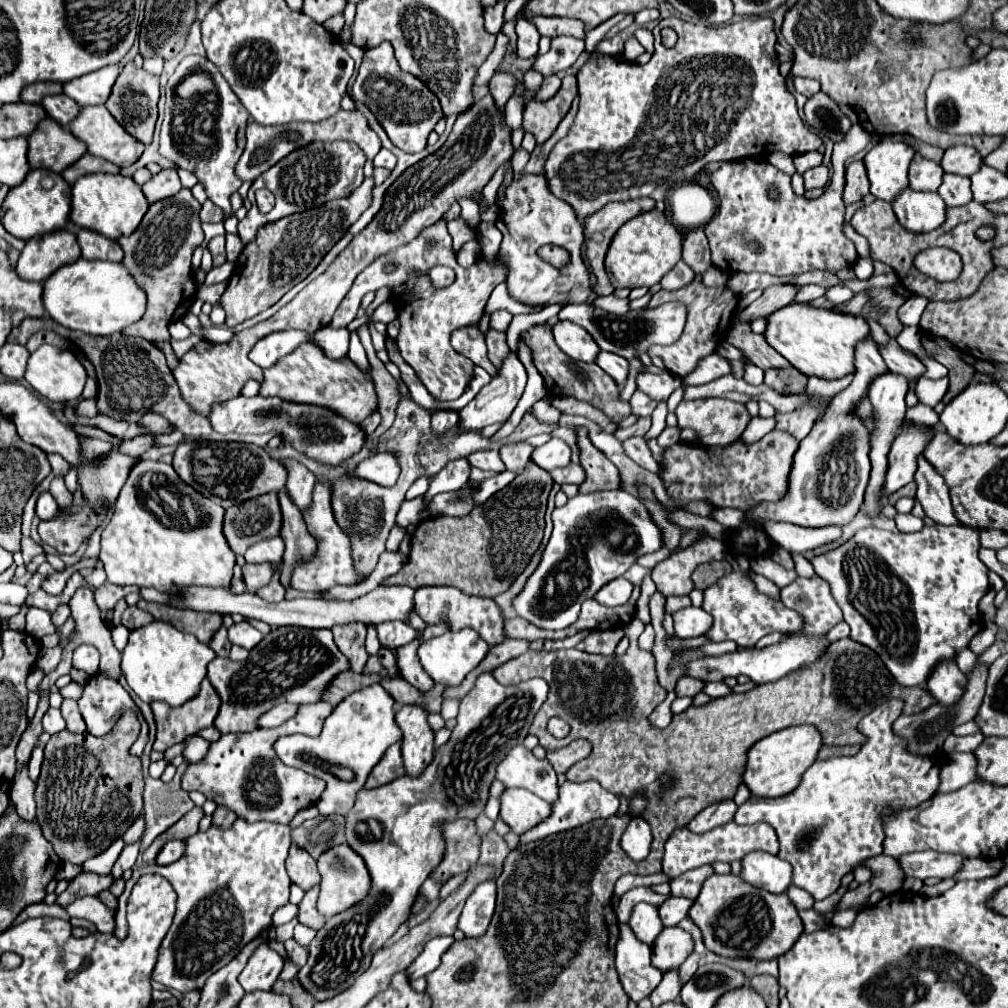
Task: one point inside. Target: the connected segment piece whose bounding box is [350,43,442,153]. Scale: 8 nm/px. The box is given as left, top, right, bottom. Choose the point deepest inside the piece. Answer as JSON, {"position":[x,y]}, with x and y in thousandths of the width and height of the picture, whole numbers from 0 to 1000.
{"position":[403,107]}

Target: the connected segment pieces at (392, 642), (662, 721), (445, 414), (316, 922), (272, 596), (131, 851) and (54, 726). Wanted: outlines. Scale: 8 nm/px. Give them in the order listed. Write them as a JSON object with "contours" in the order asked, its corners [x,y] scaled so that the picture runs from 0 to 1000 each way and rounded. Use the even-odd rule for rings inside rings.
{"contours":[[[[401,616],[375,618],[373,626],[375,626],[377,640],[385,642],[385,644],[393,644],[397,640],[403,640],[413,632],[413,626],[409,622],[405,622]]],[[[663,688],[661,689],[661,693],[649,703],[649,707],[645,707],[645,719],[649,719],[651,723],[657,723],[657,721],[661,721],[663,717],[665,717],[665,713],[667,713],[667,707],[665,707],[665,697],[671,693],[671,688]]],[[[433,406],[429,410],[429,418],[427,418],[427,424],[429,428],[438,434],[442,432],[446,426],[450,426],[454,422],[454,408],[437,408]]],[[[315,878],[312,882],[306,882],[302,886],[302,892],[296,898],[296,914],[310,920],[310,922],[317,922],[321,918],[321,910],[315,906],[313,902],[313,892],[315,892]]],[[[272,568],[270,574],[268,574],[268,580],[262,580],[260,584],[256,584],[254,590],[264,594],[264,596],[270,596],[270,598],[280,596],[282,590],[284,590],[284,584],[278,580],[278,568]]],[[[139,834],[133,836],[133,838],[125,838],[125,840],[123,840],[123,844],[119,846],[119,850],[117,850],[117,854],[113,856],[113,862],[111,862],[113,874],[119,872],[125,862],[131,862],[131,858],[133,858],[133,854],[135,854],[135,850],[137,850],[137,840],[139,840]]],[[[50,701],[50,703],[44,707],[44,711],[42,711],[42,721],[44,721],[44,725],[50,727],[50,729],[62,725],[62,723],[65,721],[65,717],[63,717],[63,711],[62,711],[60,703],[52,703],[52,701]]]]}

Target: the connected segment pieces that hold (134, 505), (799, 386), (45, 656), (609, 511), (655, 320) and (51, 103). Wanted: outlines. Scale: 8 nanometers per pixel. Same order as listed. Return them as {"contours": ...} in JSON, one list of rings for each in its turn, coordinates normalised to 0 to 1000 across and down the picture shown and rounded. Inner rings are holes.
{"contours":[[[[139,457],[129,467],[129,473],[121,483],[117,497],[113,501],[113,511],[100,531],[99,557],[103,559],[109,578],[153,582],[165,588],[169,588],[169,584],[185,584],[185,580],[204,580],[204,582],[220,582],[220,584],[228,582],[230,563],[234,553],[220,529],[222,503],[200,493],[188,481],[185,479],[181,481],[181,479],[183,477],[177,473],[173,463],[161,457]],[[145,469],[165,471],[171,479],[179,479],[177,485],[185,485],[181,489],[192,489],[190,495],[202,501],[206,509],[206,519],[190,527],[167,525],[159,521],[155,511],[149,509],[149,505],[141,495],[141,471]]],[[[762,366],[758,380],[772,390],[800,390],[802,374],[792,366]]],[[[54,642],[54,644],[42,644],[40,650],[38,650],[38,656],[36,656],[36,662],[44,666],[44,670],[52,668],[58,658],[60,658],[60,650],[62,650],[62,644],[60,642]]],[[[619,485],[571,491],[563,495],[560,503],[550,505],[548,517],[550,517],[550,527],[542,541],[538,557],[530,566],[530,570],[524,574],[520,586],[510,594],[512,608],[540,624],[560,624],[565,618],[569,618],[579,594],[589,592],[599,578],[619,570],[619,566],[631,557],[631,553],[653,547],[657,543],[655,527],[645,515],[639,499],[633,493],[621,489]]],[[[565,301],[556,307],[554,316],[563,316],[563,318],[579,324],[589,334],[589,338],[593,340],[595,346],[611,350],[619,356],[629,356],[629,354],[635,354],[637,350],[641,350],[641,346],[645,342],[651,342],[651,340],[665,342],[665,340],[673,338],[673,334],[677,332],[677,326],[679,326],[679,320],[681,320],[681,305],[677,301],[661,301],[661,303],[655,303],[645,309],[635,307],[635,309],[629,309],[629,318],[627,318],[623,314],[613,314],[613,313],[601,311],[599,307],[589,305],[589,303]]],[[[52,94],[46,96],[46,100],[42,100],[42,106],[46,108],[48,116],[58,120],[62,126],[67,126],[69,120],[73,120],[73,116],[79,112],[79,106],[75,100],[71,100],[65,94]]]]}

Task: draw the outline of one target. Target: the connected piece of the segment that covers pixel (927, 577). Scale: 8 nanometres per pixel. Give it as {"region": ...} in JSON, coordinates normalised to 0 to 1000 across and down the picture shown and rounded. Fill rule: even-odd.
{"region":[[[925,521],[911,529],[891,531],[861,523],[831,545],[808,553],[806,561],[810,568],[823,578],[825,590],[837,608],[837,616],[845,624],[843,634],[867,644],[893,680],[915,680],[933,656],[946,654],[948,644],[960,642],[962,634],[972,626],[970,596],[980,586],[980,563],[970,555],[970,545],[970,527],[954,521]],[[849,590],[853,590],[853,596],[857,592],[857,610],[845,596]]]}

